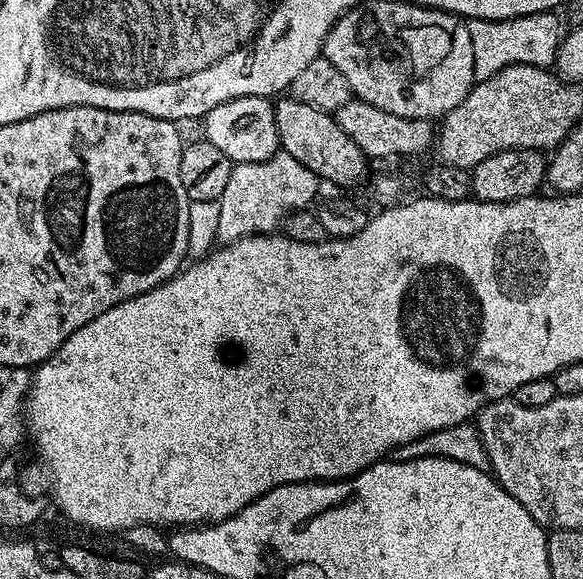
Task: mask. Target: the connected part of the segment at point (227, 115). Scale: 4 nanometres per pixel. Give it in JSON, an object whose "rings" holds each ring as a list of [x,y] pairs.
{"rings":[[[241,96],[216,106],[201,121],[204,138],[229,158],[231,164],[264,162],[280,150],[274,104],[265,96]]]}

